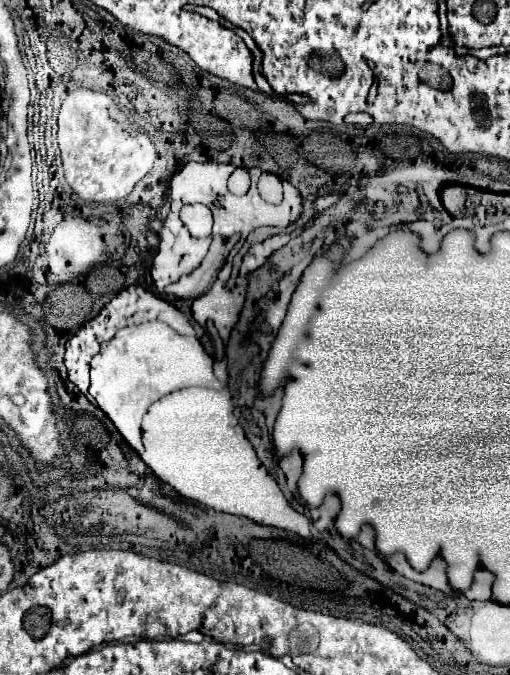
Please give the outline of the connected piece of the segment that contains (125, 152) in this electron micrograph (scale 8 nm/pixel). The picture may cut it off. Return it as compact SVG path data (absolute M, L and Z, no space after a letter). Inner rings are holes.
M87 88L73 90L65 100L65 124L63 124L63 106L59 110L59 148L61 148L61 160L65 170L65 180L73 188L73 192L87 200L87 202L115 202L135 188L135 184L151 170L155 162L155 146L149 140L147 134L139 132L129 124L125 114L119 110L119 106L103 92L93 92ZM129 172L135 172L135 176L127 176Z

